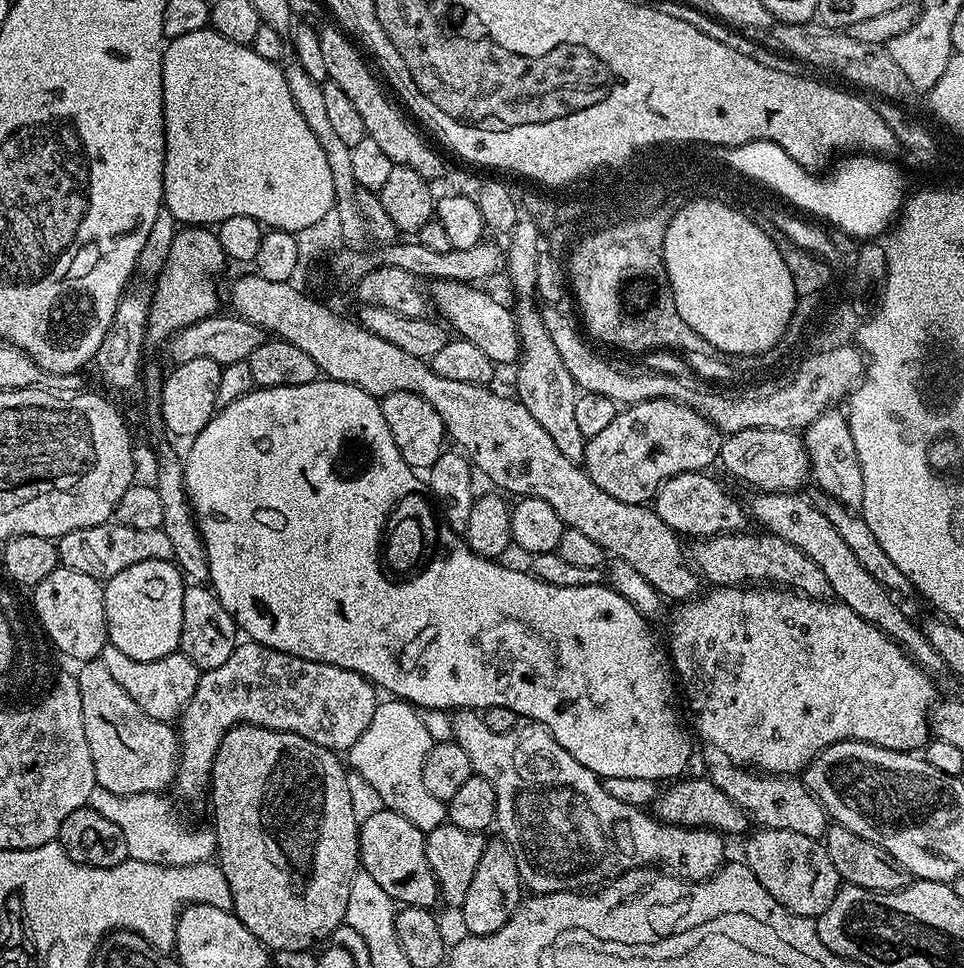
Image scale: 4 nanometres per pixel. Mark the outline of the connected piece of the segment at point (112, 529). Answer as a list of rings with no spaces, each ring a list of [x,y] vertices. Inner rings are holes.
[[[115,522],[90,526],[82,530],[70,530],[56,540],[56,549],[60,567],[78,570],[81,574],[90,574],[90,578],[106,582],[114,574],[122,574],[129,566],[138,566],[138,562],[147,560],[172,560],[174,549],[170,547],[170,538],[166,538],[163,528],[154,530],[133,530]]]

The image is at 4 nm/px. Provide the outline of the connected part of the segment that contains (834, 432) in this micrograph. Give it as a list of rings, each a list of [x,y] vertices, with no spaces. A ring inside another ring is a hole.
[[[835,410],[824,411],[812,424],[803,429],[802,439],[808,451],[810,476],[820,490],[844,505],[849,510],[860,508],[862,502],[862,466],[858,450],[854,446],[854,434],[850,434],[845,413]]]

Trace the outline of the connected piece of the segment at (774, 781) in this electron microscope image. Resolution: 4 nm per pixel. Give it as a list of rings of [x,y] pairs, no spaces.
[[[719,762],[712,768],[710,783],[726,798],[730,798],[744,811],[749,821],[774,830],[794,830],[794,834],[806,834],[806,838],[820,840],[830,827],[830,817],[822,802],[805,786],[803,779],[795,775],[777,776],[759,770],[749,770],[731,762]]]

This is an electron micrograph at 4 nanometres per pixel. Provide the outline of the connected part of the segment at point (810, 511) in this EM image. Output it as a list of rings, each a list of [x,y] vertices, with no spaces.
[[[799,491],[788,492],[756,492],[752,501],[747,501],[746,508],[757,520],[763,531],[790,542],[790,546],[798,546],[806,558],[810,558],[826,574],[826,582],[830,582],[832,596],[837,601],[868,622],[885,632],[894,643],[899,644],[916,661],[917,664],[931,671],[944,668],[942,658],[938,658],[938,650],[930,646],[924,637],[924,629],[910,620],[902,609],[896,608],[897,597],[874,578],[874,574],[866,574],[862,562],[854,555],[854,550],[846,546],[846,541],[838,535],[838,530],[830,523],[830,518],[822,514],[811,499],[800,496]]]

